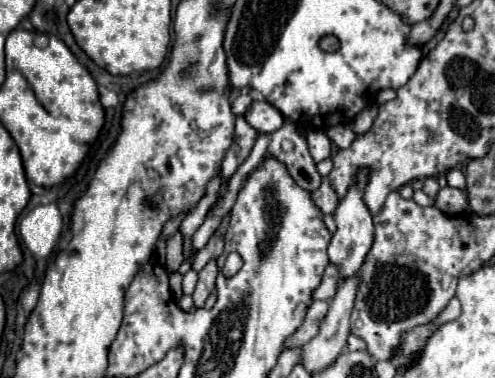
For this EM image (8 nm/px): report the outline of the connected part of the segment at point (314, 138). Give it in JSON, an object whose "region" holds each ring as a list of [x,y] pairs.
{"region":[[[310,129],[308,135],[306,135],[306,141],[308,141],[308,147],[310,147],[310,155],[312,159],[318,163],[326,157],[330,157],[330,149],[332,149],[332,143],[328,139],[328,135],[320,129]]]}

